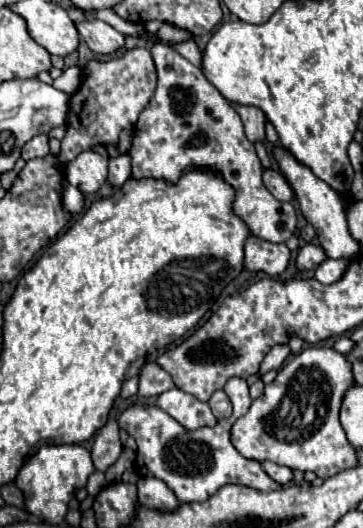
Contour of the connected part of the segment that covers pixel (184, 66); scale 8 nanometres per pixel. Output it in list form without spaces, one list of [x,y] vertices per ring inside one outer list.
[[[155,44],[151,48],[155,66],[157,66],[157,90],[153,98],[149,100],[147,108],[139,114],[137,126],[135,126],[135,136],[133,136],[133,146],[127,152],[131,158],[131,176],[133,180],[143,180],[143,178],[155,178],[163,180],[169,184],[175,184],[181,176],[183,170],[187,168],[207,168],[215,174],[221,174],[223,180],[235,190],[235,200],[233,200],[233,212],[239,216],[247,228],[269,242],[285,242],[297,228],[297,218],[295,210],[287,202],[279,202],[273,198],[273,194],[265,188],[263,184],[263,166],[257,158],[255,146],[249,144],[245,138],[243,122],[235,108],[219,94],[219,90],[203,76],[201,68],[191,64],[187,58],[183,58],[175,48],[165,46],[165,44]]]

